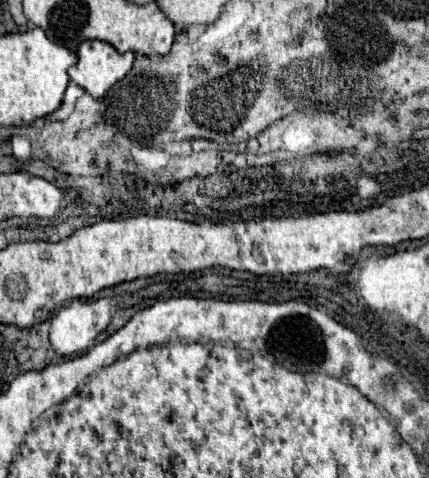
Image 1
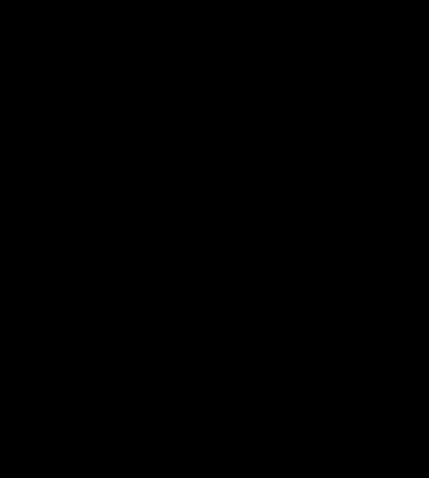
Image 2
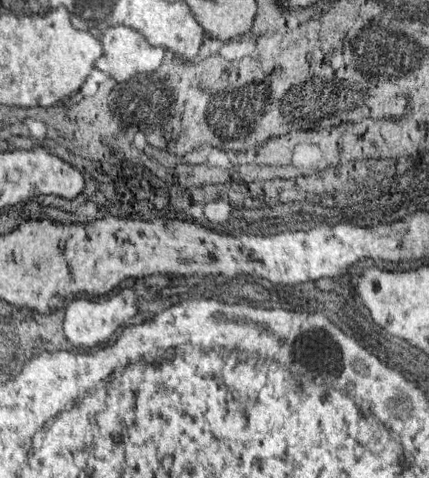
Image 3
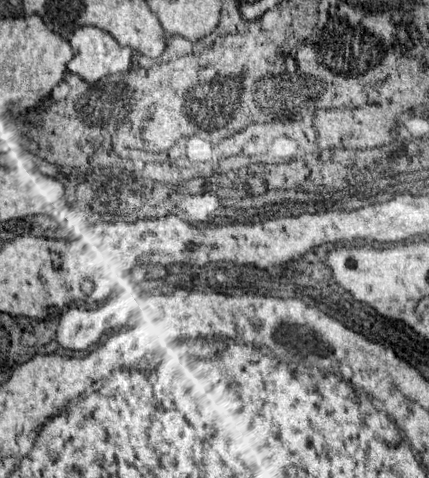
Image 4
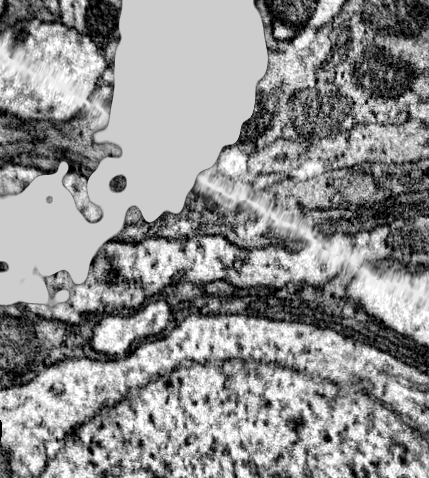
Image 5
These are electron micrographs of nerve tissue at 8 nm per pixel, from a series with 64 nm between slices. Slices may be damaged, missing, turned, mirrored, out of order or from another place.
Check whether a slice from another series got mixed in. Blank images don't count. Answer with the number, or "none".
none

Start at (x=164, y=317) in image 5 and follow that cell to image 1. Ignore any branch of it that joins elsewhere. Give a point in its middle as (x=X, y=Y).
(x=78, y=325)

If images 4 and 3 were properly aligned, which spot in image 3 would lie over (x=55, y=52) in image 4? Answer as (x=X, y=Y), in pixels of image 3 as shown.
(x=82, y=51)

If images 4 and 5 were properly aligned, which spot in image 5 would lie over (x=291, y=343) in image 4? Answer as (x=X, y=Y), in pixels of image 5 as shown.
(x=324, y=365)

